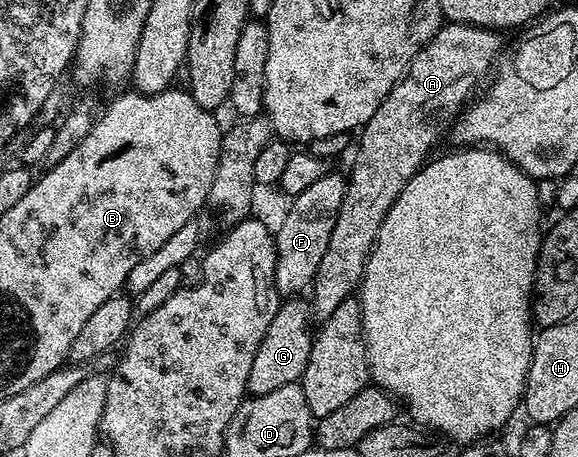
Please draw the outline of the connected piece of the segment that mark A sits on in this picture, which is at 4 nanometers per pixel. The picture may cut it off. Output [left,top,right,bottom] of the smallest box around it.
[310,22,502,319]

